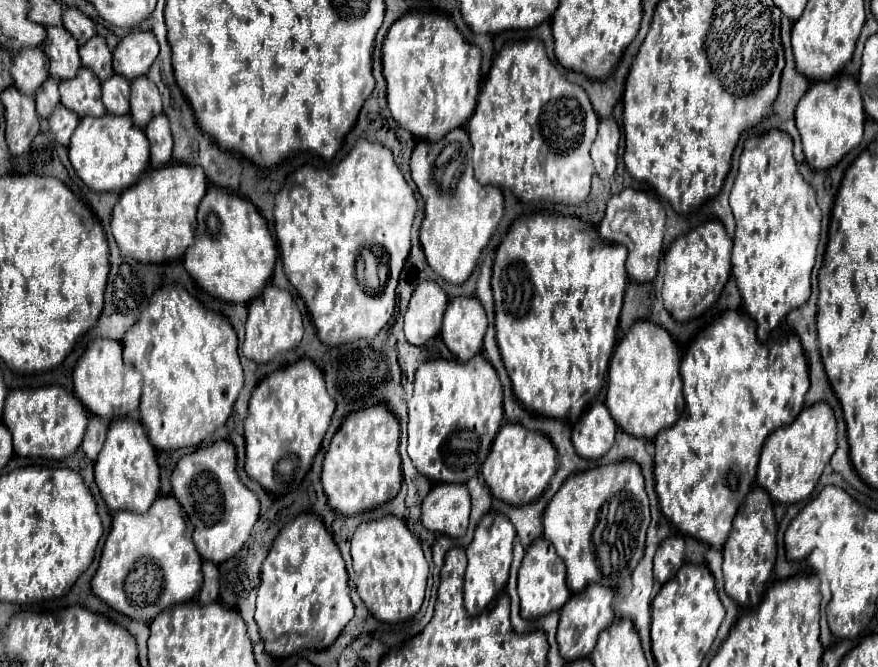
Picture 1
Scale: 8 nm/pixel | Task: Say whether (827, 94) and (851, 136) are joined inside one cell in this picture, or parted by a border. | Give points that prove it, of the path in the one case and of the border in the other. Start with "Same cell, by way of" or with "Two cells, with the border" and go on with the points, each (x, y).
Same cell, by way of (831, 125)

